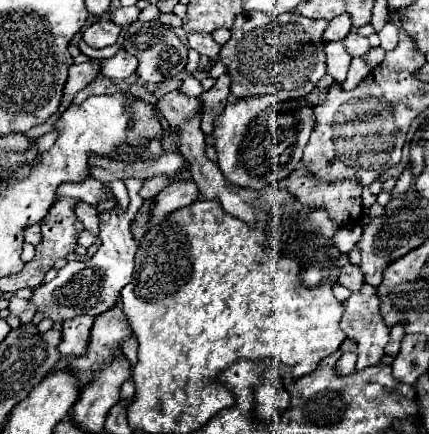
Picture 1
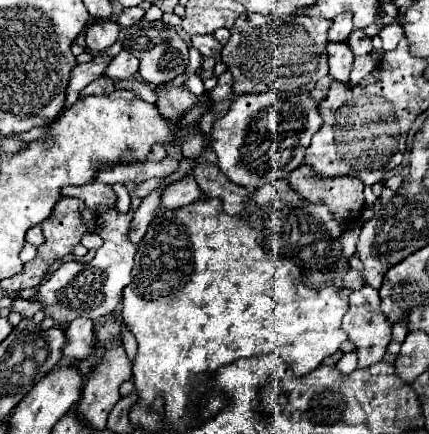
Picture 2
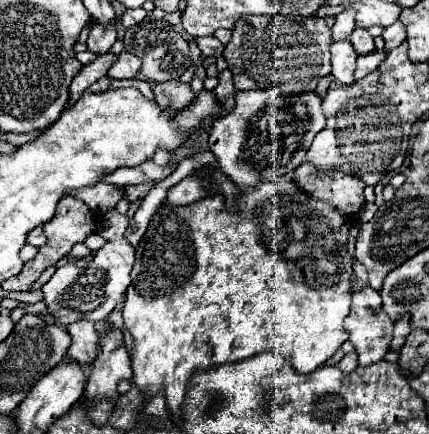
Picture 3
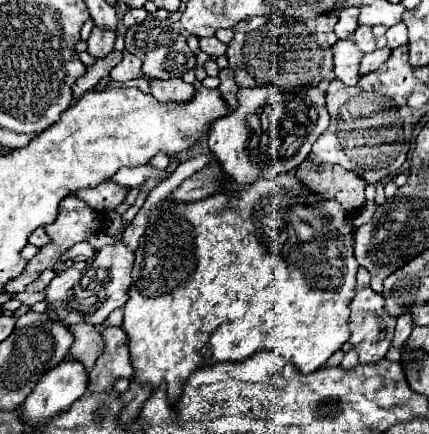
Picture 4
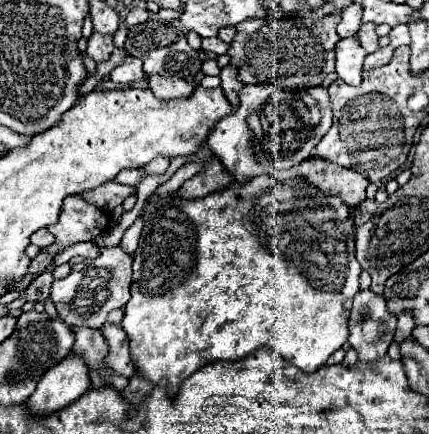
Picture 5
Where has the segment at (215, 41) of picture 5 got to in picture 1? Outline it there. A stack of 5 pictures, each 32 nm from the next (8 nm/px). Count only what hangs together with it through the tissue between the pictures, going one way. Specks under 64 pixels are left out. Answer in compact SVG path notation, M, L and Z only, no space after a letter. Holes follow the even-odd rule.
M192 32L188 34L188 46L198 50L200 54L212 58L212 60L218 60L218 52L220 52L220 44L214 42L212 34L200 34L200 32Z

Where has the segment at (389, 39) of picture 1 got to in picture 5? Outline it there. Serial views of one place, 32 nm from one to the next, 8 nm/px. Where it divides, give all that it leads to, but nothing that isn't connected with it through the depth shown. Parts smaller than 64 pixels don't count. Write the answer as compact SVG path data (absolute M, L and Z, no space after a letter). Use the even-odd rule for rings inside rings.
M398 24L398 26L394 26L392 32L390 32L390 46L400 48L400 46L406 46L406 44L410 44L408 24Z

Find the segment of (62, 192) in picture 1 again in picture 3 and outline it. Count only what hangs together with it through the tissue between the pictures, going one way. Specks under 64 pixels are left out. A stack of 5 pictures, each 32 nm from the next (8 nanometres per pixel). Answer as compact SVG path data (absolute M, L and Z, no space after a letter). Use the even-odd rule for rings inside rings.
M100 182L96 186L78 188L78 190L70 190L68 194L78 196L82 202L86 202L86 206L94 214L100 214L100 216L104 212L108 212L108 208L112 210L122 200L122 192L114 184L106 184L106 182Z

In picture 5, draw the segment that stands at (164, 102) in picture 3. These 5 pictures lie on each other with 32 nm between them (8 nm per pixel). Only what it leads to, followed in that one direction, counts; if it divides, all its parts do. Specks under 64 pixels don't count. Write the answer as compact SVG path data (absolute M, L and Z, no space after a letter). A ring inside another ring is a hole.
M148 76L148 86L160 100L186 98L194 92L194 84L176 76Z

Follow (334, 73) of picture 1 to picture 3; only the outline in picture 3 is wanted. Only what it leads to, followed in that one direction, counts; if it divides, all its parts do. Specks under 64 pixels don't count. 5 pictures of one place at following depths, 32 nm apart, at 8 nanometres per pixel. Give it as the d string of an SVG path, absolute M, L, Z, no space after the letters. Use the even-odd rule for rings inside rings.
M344 40L344 42L334 42L330 46L332 52L332 76L336 80L340 80L342 84L352 86L354 84L354 70L356 70L356 60L358 60L358 52L354 50L352 42Z

